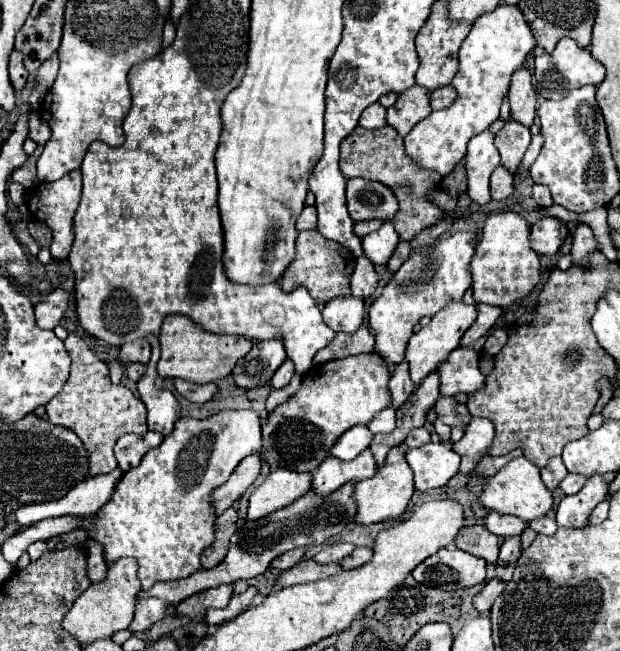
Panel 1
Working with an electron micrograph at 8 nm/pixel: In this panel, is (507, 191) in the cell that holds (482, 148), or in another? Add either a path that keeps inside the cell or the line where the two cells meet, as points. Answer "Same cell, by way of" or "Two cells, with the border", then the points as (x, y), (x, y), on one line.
Two cells, with the border (492, 199), (492, 195), (490, 192), (490, 178), (493, 174), (493, 171), (501, 164)

